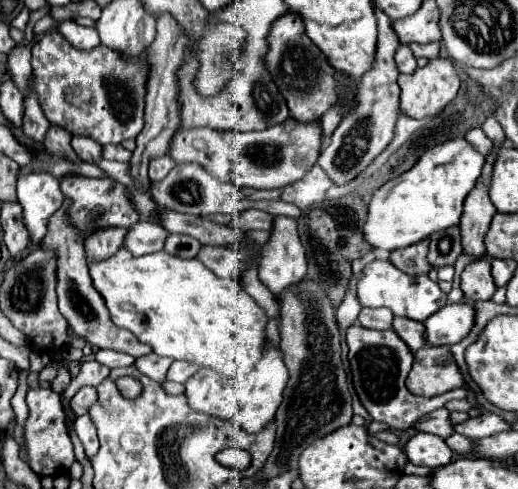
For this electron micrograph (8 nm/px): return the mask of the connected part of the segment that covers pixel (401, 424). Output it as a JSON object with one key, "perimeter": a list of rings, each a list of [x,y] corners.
{"perimeter":[[[353,325],[347,329],[347,345],[349,345],[349,365],[353,373],[353,387],[363,403],[363,407],[369,411],[369,415],[375,421],[387,423],[391,429],[407,431],[419,417],[443,407],[451,399],[465,399],[467,389],[457,387],[453,391],[441,393],[433,399],[423,399],[419,395],[413,395],[405,387],[405,373],[411,371],[413,365],[413,353],[399,341],[399,335],[393,329],[377,331],[377,329],[365,329],[361,325]]]}

